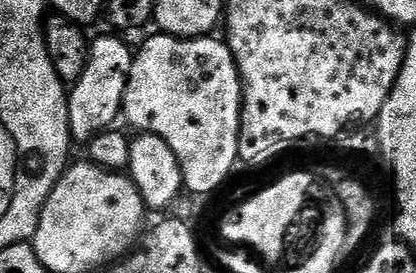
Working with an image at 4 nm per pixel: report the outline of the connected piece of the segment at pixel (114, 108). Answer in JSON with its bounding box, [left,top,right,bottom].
[68,36,135,143]

